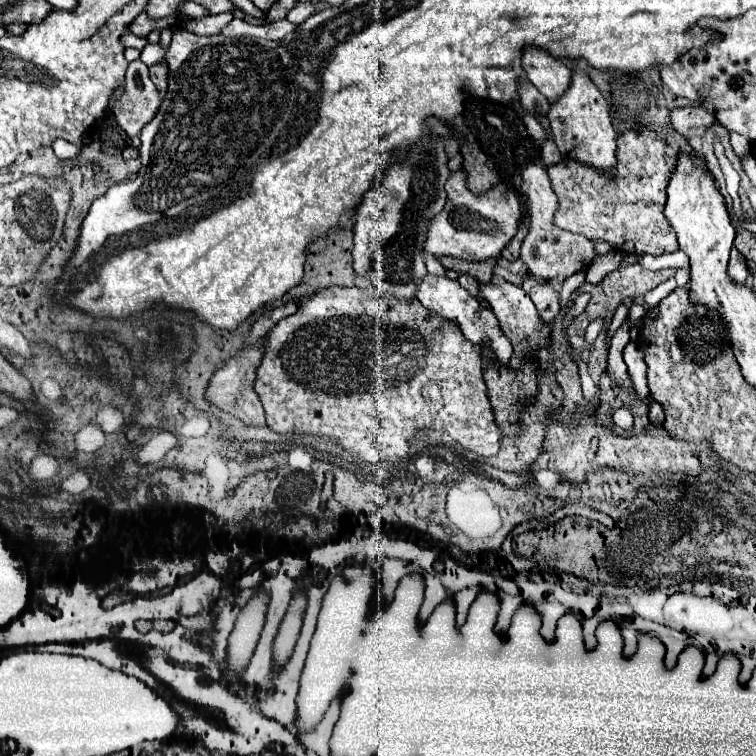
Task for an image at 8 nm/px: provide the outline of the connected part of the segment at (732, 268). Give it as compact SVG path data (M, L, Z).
M733 247L730 253L730 265L728 265L728 273L734 281L738 283L744 283L748 277L750 277L750 269L746 265L746 259L738 253L738 249Z

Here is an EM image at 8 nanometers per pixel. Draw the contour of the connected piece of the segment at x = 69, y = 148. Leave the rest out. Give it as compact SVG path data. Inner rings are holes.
M56 139L54 143L52 143L52 147L54 147L54 153L56 153L56 157L58 159L72 159L74 155L78 155L78 145L74 145L74 143L68 143L68 141L64 141L64 139Z

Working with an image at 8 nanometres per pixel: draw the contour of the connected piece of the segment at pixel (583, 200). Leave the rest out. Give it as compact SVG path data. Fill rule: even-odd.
M642 127L640 131L624 131L618 135L616 167L612 171L596 171L580 161L560 161L548 167L552 191L558 197L556 227L580 233L588 239L604 239L616 251L662 255L678 251L676 233L664 219L666 187L676 171L680 149L670 147L656 131Z

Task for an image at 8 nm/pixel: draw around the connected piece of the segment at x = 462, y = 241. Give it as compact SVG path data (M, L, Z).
M464 169L450 173L446 181L446 193L448 201L444 205L444 211L440 211L428 221L428 235L424 249L434 257L450 255L464 261L486 261L500 257L500 251L516 235L522 219L520 201L516 193L506 183L498 183L486 193L476 195L466 187Z

